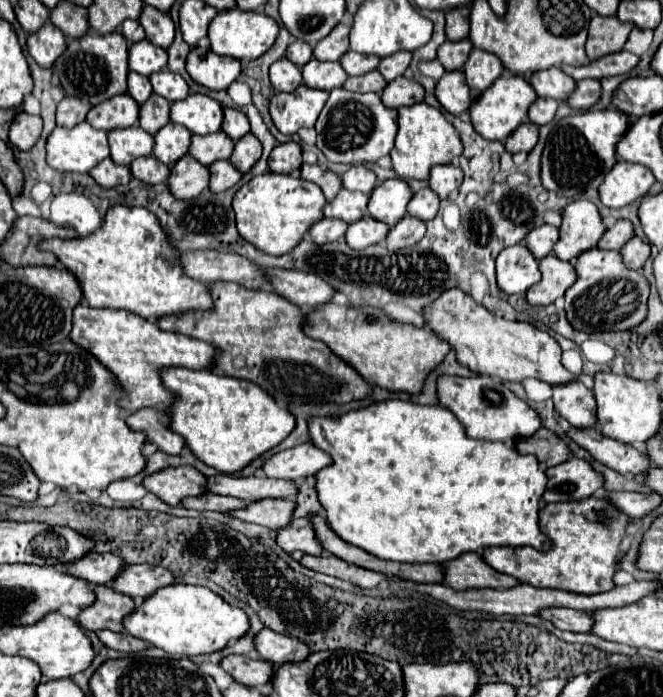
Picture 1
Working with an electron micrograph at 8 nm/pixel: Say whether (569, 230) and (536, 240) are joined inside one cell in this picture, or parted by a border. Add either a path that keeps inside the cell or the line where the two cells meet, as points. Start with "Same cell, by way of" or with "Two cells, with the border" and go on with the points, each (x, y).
Two cells, with the border (553, 253), (554, 244), (556, 244), (559, 238), (558, 228)

